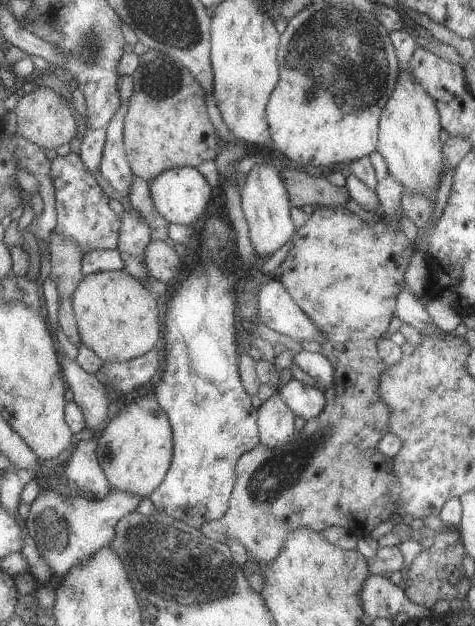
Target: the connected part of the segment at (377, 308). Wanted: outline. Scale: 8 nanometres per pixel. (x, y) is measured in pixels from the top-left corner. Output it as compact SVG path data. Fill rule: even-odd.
M343 205L338 207L316 206L311 209L311 213L304 224L296 229L291 236L291 244L286 257L279 264L277 277L282 283L282 286L286 289L286 292L288 292L292 300L296 303L296 306L299 306L306 313L306 316L320 329L320 332L325 336L325 340L332 341L336 344L368 339L374 341L386 332L386 328L388 328L388 324L390 324L390 318L394 315L397 294L400 292L401 285L404 284L402 276L404 276L404 270L406 270L409 258L414 250L415 246L411 244L396 225L387 224L385 226L377 226L364 222L356 214L348 211Z

